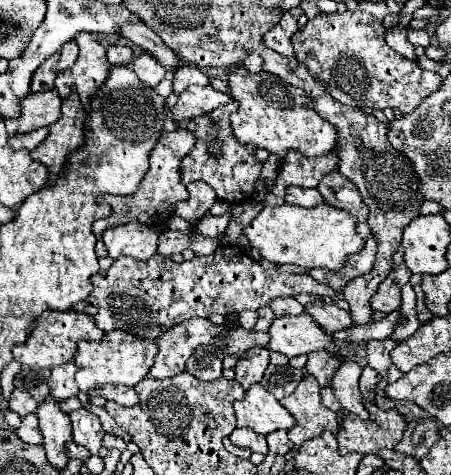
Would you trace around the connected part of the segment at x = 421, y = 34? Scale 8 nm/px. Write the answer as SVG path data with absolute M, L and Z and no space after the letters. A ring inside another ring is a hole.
M408 29L408 40L414 46L427 47L431 44L431 37L425 30Z

